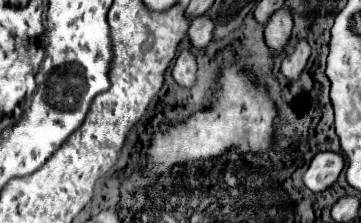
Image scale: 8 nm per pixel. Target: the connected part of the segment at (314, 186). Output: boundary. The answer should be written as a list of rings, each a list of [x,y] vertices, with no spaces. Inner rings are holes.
[[[320,152],[320,154],[314,156],[310,168],[306,170],[304,184],[312,192],[322,192],[338,180],[342,168],[344,168],[342,154],[338,154],[338,152]]]

